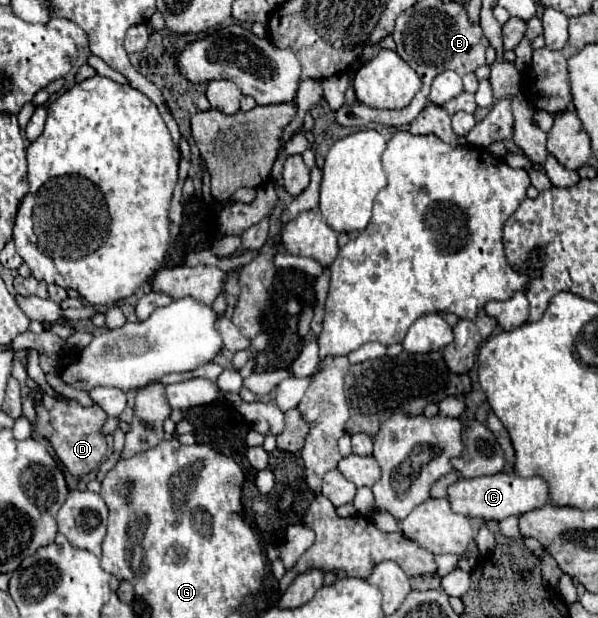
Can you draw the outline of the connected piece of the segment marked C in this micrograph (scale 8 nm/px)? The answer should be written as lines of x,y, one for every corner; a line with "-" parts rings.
497,473
491,477
475,477
475,479
459,479
449,485
447,499
451,503
451,511
465,517
481,517
485,521
505,519
509,515
523,515
531,509
543,507
549,501
547,483
541,477
519,477
515,473

